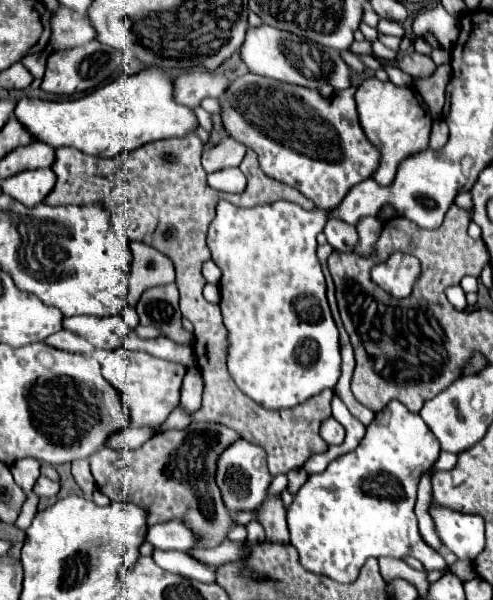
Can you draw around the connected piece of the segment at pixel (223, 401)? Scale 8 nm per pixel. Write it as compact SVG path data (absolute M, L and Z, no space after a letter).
M196 134L150 142L138 150L124 152L116 158L94 158L84 156L84 152L76 152L76 148L58 148L56 162L52 166L58 180L44 202L50 206L92 204L94 200L104 202L112 212L116 212L130 240L150 244L174 262L176 286L180 290L180 310L182 316L194 324L194 352L204 378L202 408L194 414L194 420L226 424L234 428L244 440L262 446L266 450L270 474L278 476L302 468L312 454L324 452L328 448L328 444L320 436L320 424L326 418L330 418L332 390L312 396L294 410L266 410L264 406L248 398L244 392L240 392L232 376L228 376L226 368L228 330L224 330L220 306L210 304L202 296L206 280L200 270L202 264L210 258L206 230L216 214L216 204L220 200L244 208L262 206L278 200L290 200L300 206L312 206L312 200L308 200L296 188L290 188L278 180L264 176L264 172L260 172L258 160L256 164L244 162L244 176L248 178L248 186L242 194L218 192L206 182L206 172L200 164L202 148L204 144Z

